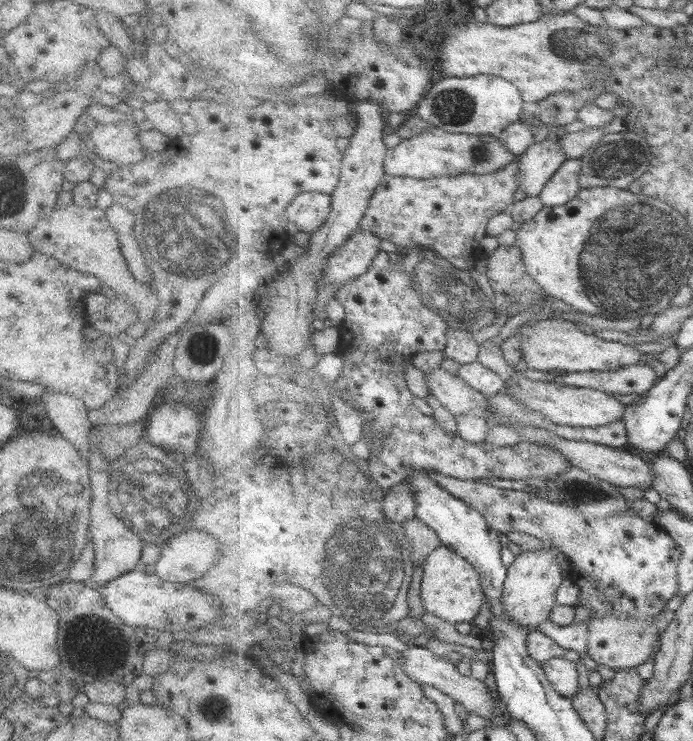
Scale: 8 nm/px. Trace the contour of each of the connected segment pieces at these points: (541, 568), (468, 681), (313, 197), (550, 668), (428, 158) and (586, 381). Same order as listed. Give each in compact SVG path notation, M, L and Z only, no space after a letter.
M555 547L540 551L531 551L517 556L509 568L508 580L505 584L504 608L508 610L511 622L526 631L536 631L552 616L552 610L558 605L558 590L564 584L564 570L558 562L558 554L562 553Z
M422 646L409 648L405 652L402 652L402 654L404 654L402 665L404 665L406 673L410 677L416 678L416 681L420 681L422 686L434 686L449 697L452 697L455 701L462 702L468 710L472 710L473 714L478 714L487 720L498 714L496 710L498 710L499 703L492 696L488 684L471 675L465 676L458 670L458 665L456 666L456 664L449 662L445 656L437 655L432 650Z
M306 192L294 204L289 205L288 213L297 230L313 235L331 217L332 208L333 195Z
M552 658L545 661L543 667L547 670L550 682L560 694L573 698L581 691L582 672L578 662L566 658Z
M432 125L414 138L404 139L397 148L390 149L385 163L388 175L433 179L463 174L492 174L517 160L498 135L456 134Z
M650 363L624 366L616 371L584 371L566 373L554 379L554 383L562 386L593 388L616 394L645 395L652 390L661 378Z

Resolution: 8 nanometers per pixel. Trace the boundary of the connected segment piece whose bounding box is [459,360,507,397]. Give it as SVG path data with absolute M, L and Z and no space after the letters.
M480 360L461 365L459 375L470 386L476 387L476 390L480 390L488 397L500 394L507 386L500 373L494 372Z

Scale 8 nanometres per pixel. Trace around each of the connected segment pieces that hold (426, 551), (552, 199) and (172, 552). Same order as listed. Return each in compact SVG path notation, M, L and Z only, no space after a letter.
M418 518L407 521L404 526L407 528L407 534L415 543L412 552L412 559L415 568L424 565L427 559L439 548L443 546L440 535L437 534L428 524L420 521Z
M569 159L555 177L548 182L548 186L541 194L545 206L564 206L571 200L578 198L582 184L580 179L584 172L582 159Z
M196 524L192 528L196 530L182 532L162 545L160 559L152 567L153 572L162 580L171 583L198 583L192 580L204 576L216 564L218 540L200 531Z

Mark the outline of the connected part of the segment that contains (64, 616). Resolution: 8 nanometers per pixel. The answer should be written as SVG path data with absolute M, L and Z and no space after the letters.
M65 580L64 584L56 584L50 588L45 601L60 615L56 643L58 643L58 653L62 659L54 670L48 670L48 672L38 670L37 677L56 691L60 703L71 704L72 699L83 692L88 683L94 681L116 682L125 687L132 685L134 678L142 675L145 654L154 648L168 649L174 639L168 631L158 632L156 629L126 625L104 601L100 588L92 589L82 583Z

